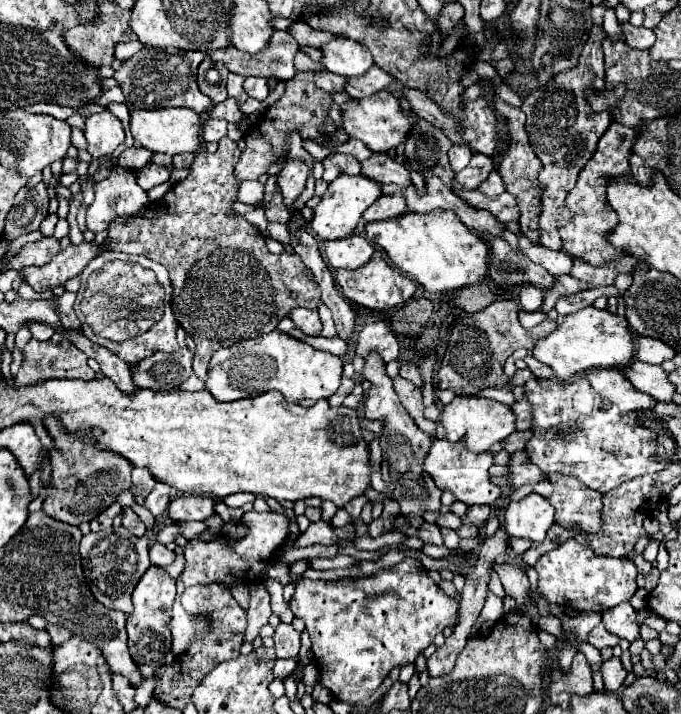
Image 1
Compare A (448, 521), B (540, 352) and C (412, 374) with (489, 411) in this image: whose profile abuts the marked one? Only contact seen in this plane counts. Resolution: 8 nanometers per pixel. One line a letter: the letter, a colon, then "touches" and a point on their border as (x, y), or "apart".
A: apart
B: apart
C: apart

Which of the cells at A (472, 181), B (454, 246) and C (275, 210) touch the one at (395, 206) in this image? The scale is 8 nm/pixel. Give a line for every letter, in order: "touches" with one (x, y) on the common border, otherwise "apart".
A: apart
B: touches (385, 219)
C: apart

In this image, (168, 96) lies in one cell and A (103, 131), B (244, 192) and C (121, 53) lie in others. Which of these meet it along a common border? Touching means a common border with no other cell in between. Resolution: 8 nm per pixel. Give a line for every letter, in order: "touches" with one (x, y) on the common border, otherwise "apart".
A: apart
B: apart
C: touches (134, 53)

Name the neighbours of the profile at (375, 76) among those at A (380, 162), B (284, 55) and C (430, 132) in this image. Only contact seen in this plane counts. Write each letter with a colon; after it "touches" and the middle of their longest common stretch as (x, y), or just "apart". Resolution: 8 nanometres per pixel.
A: apart
B: apart
C: apart

